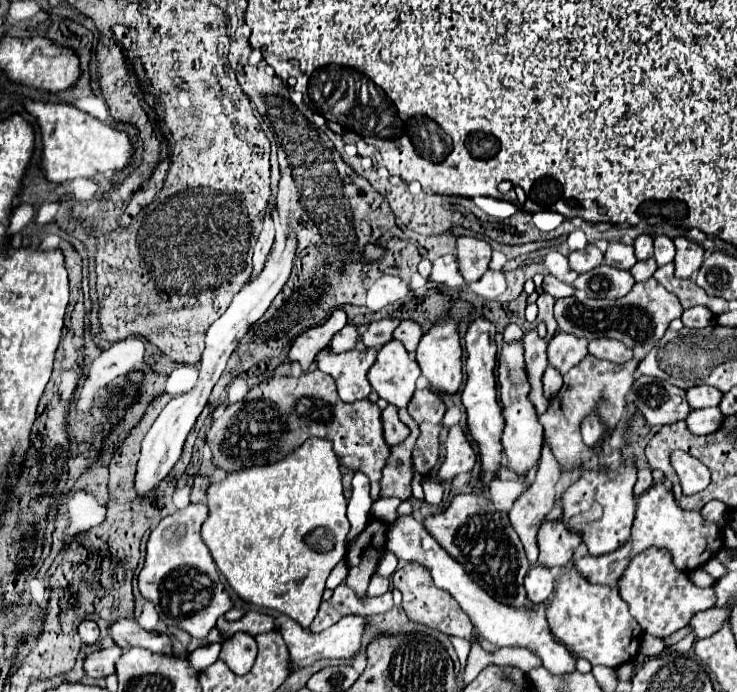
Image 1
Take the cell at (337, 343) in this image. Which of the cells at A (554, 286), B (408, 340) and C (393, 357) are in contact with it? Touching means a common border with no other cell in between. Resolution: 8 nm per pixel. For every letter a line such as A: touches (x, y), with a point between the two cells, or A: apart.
A: apart
B: apart
C: apart

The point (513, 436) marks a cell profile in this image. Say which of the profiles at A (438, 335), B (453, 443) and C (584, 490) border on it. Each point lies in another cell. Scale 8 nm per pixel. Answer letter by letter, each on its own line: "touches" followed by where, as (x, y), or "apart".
A: apart
B: apart
C: apart

